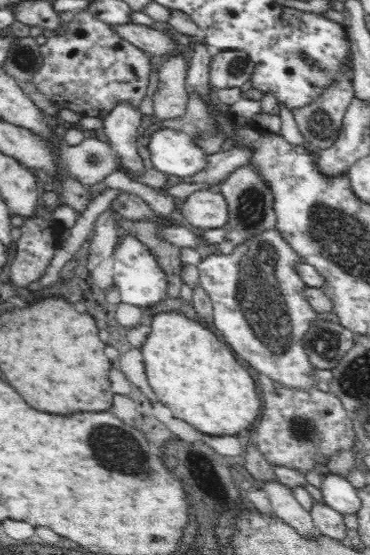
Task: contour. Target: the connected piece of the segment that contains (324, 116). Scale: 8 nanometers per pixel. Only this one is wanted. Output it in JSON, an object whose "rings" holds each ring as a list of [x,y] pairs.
{"rings":[[[350,74],[328,86],[314,104],[290,110],[308,147],[317,151],[332,146],[342,130],[346,109],[354,97]]]}

